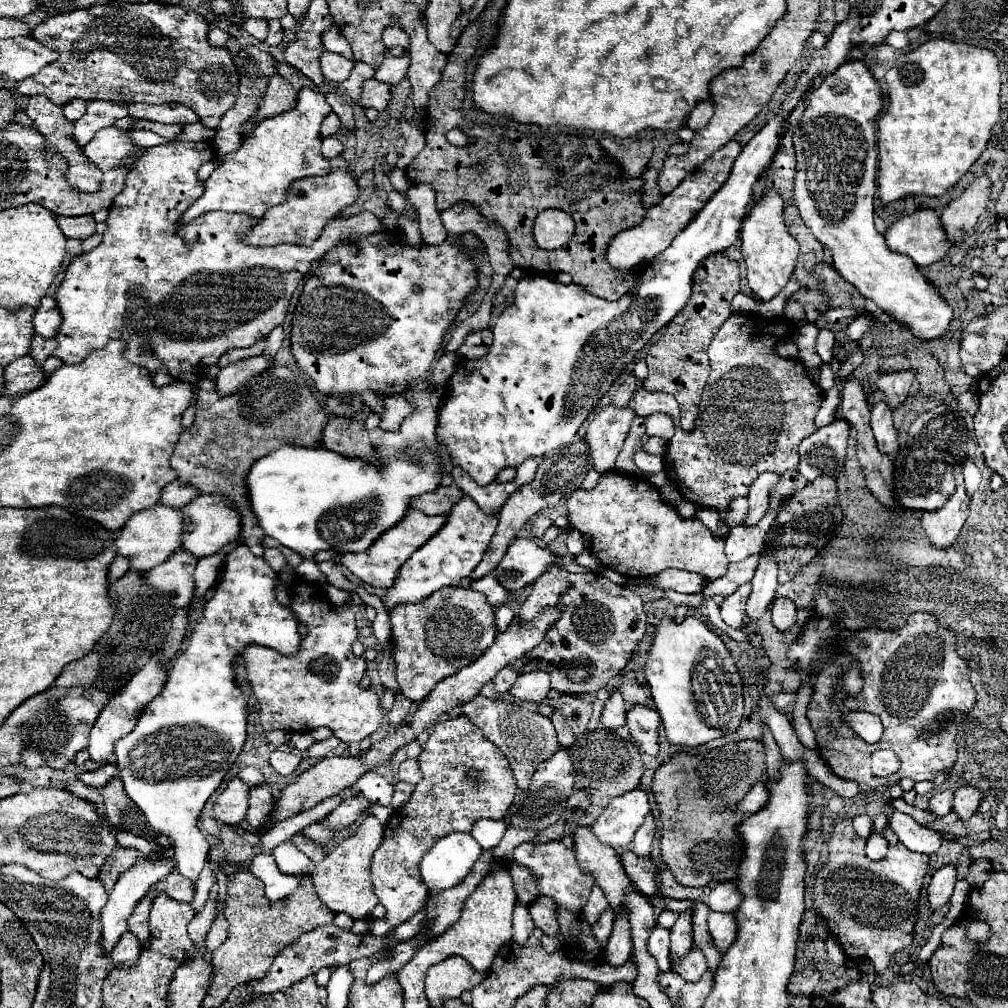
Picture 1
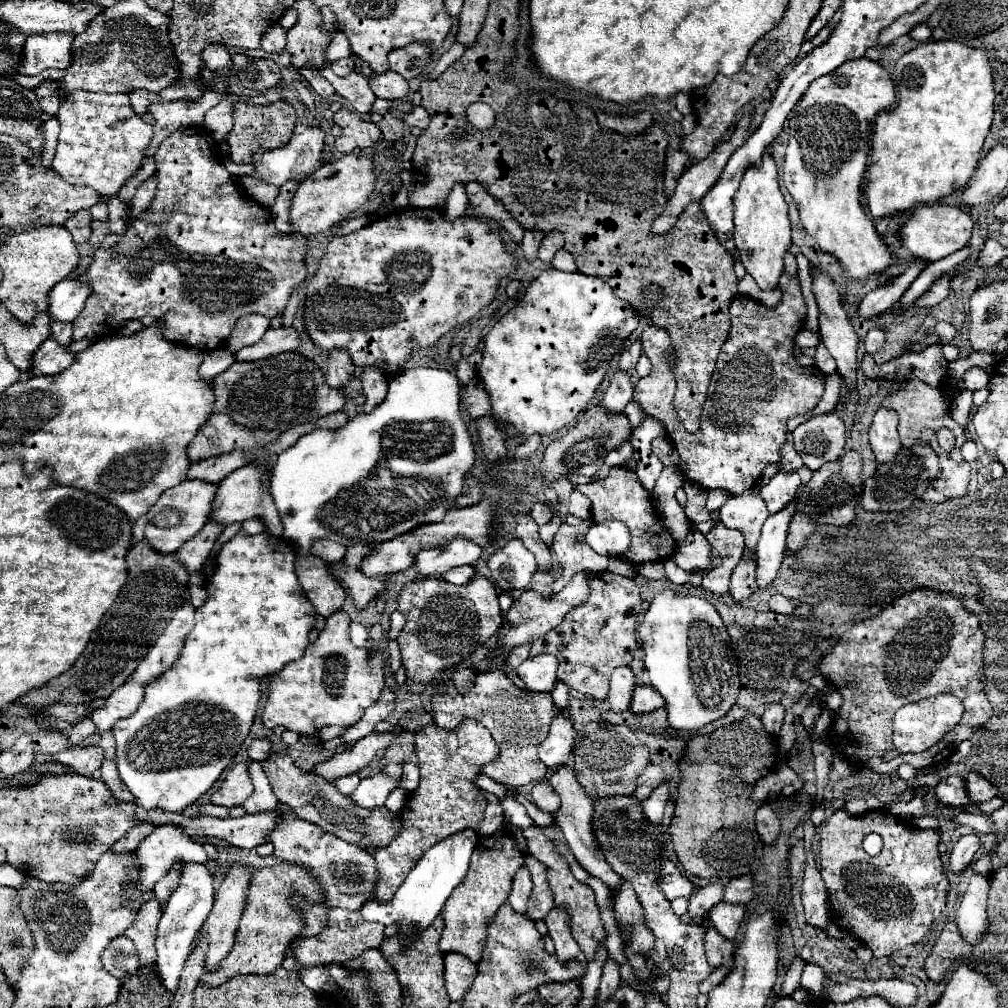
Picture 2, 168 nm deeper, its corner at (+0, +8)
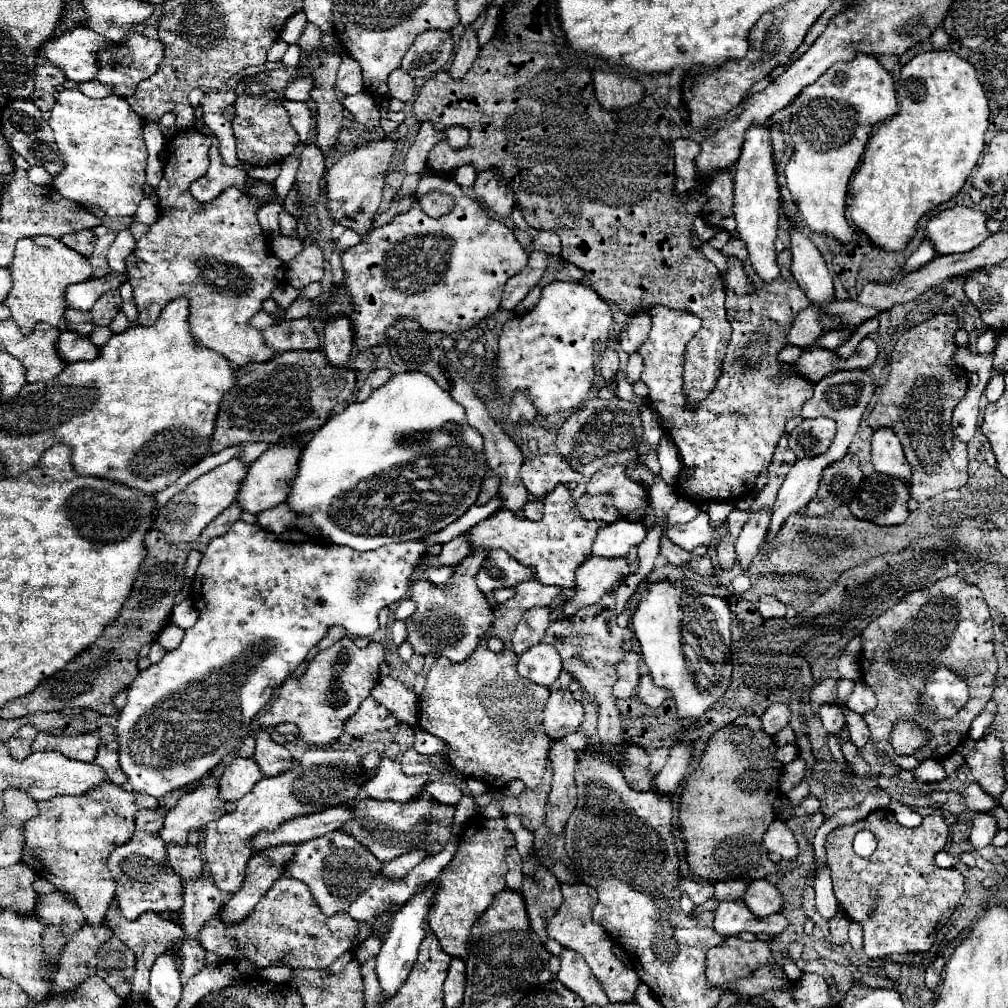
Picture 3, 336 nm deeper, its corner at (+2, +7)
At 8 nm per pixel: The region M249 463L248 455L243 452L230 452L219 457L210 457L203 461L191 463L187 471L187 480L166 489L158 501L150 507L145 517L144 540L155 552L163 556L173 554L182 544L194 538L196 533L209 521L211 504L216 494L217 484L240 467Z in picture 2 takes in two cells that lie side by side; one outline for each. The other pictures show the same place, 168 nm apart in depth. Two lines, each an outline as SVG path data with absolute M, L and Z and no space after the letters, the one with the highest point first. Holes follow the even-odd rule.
M230 452L219 457L210 457L191 463L187 471L187 480L199 479L211 484L218 484L222 479L249 463L248 455L243 452Z
M199 479L185 480L179 485L166 489L158 501L150 507L145 517L144 540L155 552L163 556L173 554L182 544L194 538L196 533L209 521L211 504L216 494L217 484Z

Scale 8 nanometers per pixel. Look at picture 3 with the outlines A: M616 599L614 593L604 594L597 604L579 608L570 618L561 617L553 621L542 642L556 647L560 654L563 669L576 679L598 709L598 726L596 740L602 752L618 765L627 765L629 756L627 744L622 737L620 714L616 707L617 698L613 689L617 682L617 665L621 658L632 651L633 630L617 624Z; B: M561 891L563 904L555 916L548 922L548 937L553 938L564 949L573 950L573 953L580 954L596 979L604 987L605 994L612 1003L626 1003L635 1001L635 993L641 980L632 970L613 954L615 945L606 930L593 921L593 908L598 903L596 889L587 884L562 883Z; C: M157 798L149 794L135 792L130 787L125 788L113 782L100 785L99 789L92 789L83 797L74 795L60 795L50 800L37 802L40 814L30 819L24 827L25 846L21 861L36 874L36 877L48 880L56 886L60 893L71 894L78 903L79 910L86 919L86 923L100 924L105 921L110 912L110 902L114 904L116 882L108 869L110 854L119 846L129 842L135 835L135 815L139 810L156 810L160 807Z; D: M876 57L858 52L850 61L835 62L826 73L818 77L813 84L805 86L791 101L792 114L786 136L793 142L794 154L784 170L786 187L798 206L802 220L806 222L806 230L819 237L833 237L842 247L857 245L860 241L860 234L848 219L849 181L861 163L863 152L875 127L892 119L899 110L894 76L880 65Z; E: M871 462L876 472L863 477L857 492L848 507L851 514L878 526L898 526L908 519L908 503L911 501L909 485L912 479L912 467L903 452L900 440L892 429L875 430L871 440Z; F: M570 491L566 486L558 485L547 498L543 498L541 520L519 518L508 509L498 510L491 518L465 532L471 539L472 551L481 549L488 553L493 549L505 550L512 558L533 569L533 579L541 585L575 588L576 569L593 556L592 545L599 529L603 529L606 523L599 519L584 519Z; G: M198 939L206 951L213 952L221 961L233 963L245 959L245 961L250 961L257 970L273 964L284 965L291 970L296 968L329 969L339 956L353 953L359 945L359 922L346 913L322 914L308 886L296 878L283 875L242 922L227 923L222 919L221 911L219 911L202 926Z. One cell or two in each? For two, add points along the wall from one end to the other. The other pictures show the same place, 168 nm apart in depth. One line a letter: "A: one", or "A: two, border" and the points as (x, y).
A: one
B: one
C: one
D: one
E: two, border (875, 472), (895, 477), (908, 485)
F: one
G: one

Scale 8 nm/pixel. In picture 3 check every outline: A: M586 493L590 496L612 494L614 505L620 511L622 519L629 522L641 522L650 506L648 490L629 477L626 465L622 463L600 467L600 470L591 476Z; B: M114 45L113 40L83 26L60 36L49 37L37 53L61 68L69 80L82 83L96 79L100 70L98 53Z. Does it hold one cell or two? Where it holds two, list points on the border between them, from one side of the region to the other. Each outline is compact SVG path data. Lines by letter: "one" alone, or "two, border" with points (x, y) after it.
A: one
B: one

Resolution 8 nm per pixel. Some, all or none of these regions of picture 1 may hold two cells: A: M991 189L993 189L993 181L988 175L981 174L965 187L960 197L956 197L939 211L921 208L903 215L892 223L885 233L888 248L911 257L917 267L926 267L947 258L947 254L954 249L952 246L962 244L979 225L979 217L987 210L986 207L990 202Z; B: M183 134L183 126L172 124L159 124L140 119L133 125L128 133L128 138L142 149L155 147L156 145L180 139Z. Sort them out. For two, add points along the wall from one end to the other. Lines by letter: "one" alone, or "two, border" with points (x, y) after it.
A: two, border (939, 210), (938, 215), (945, 232), (957, 243)
B: two, border (132, 129), (146, 128), (152, 130), (162, 135), (167, 141)

